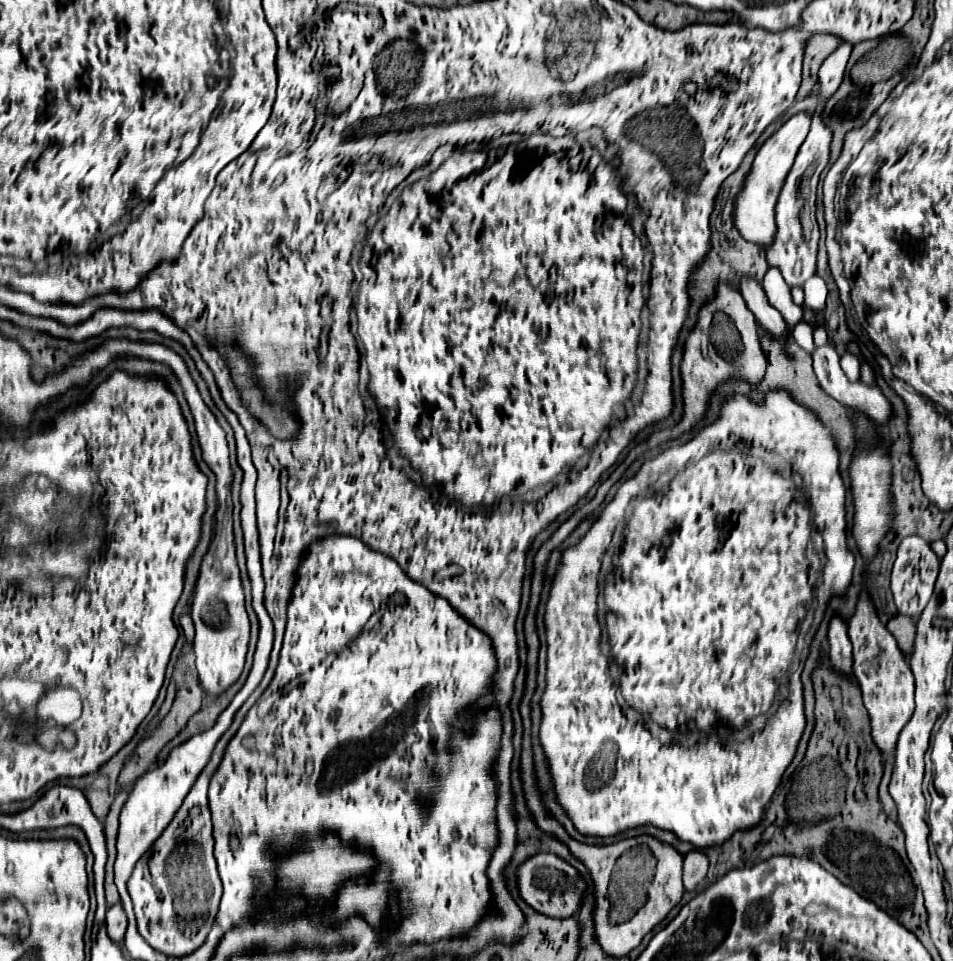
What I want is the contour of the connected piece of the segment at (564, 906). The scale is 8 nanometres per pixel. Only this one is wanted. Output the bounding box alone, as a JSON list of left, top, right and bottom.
[518,852,588,918]

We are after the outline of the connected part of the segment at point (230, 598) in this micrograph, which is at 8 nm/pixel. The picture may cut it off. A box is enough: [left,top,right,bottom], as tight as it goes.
[192,502,250,696]

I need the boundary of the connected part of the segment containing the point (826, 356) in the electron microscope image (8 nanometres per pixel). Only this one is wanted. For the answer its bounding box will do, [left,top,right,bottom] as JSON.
[812,345,894,424]

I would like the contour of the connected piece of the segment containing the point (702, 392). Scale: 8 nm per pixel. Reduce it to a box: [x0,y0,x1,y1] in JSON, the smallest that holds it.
[674,284,766,434]

